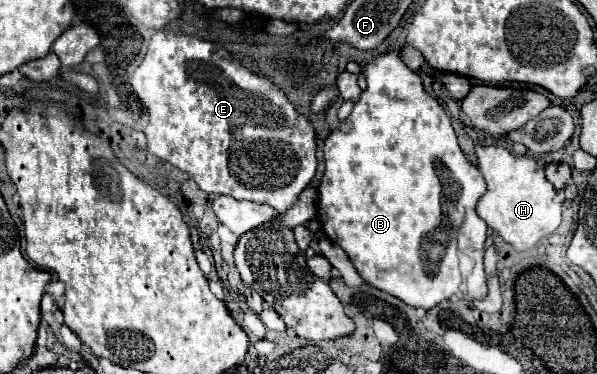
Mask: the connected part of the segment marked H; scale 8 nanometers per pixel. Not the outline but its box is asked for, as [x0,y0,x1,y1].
[476,147,562,251]

